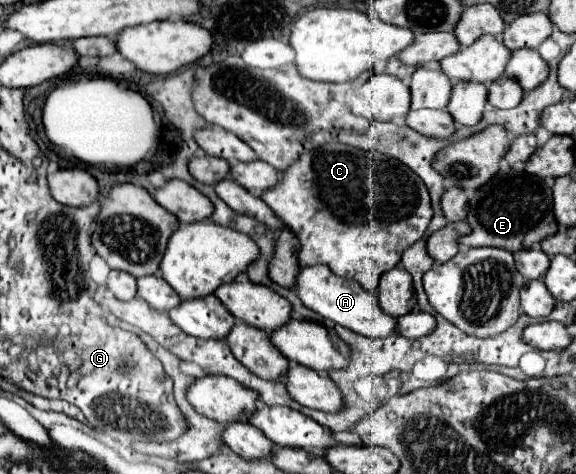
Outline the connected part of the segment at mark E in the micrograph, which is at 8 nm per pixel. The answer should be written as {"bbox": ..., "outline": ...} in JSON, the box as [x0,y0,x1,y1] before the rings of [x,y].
{"bbox":[459,166,557,252],"outline":[[[505,166],[499,174],[481,188],[483,198],[479,206],[471,206],[467,222],[471,224],[471,234],[459,238],[463,246],[495,246],[509,252],[529,250],[531,246],[545,240],[545,236],[557,234],[557,220],[553,216],[553,194],[551,188],[537,176],[517,168]]]}

